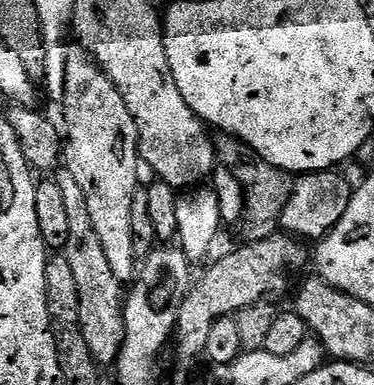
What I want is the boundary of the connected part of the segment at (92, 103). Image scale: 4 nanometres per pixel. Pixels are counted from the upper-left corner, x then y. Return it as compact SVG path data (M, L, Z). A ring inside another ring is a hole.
M80 47L69 48L68 56L64 58L62 108L64 125L68 128L62 156L66 172L74 175L74 183L82 187L92 229L98 231L102 251L106 251L106 259L114 275L118 275L121 283L131 282L138 269L134 231L131 230L132 200L140 185L140 134L136 131L136 121L122 95L118 95L114 83Z

